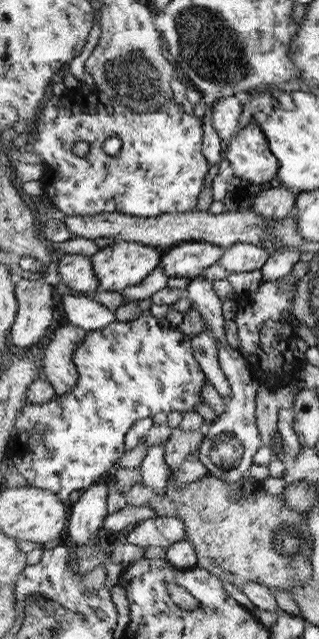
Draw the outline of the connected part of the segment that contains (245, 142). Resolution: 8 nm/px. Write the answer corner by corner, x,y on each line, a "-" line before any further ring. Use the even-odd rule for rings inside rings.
255,119
230,140
225,156
239,179
263,184
279,175
280,165
271,153
264,129

